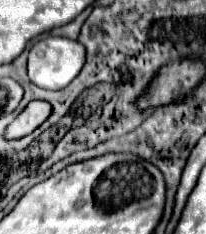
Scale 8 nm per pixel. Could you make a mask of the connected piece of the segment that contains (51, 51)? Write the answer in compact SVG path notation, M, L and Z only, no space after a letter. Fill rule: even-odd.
M43 38L29 50L27 76L43 90L63 90L85 64L85 48L69 38Z

